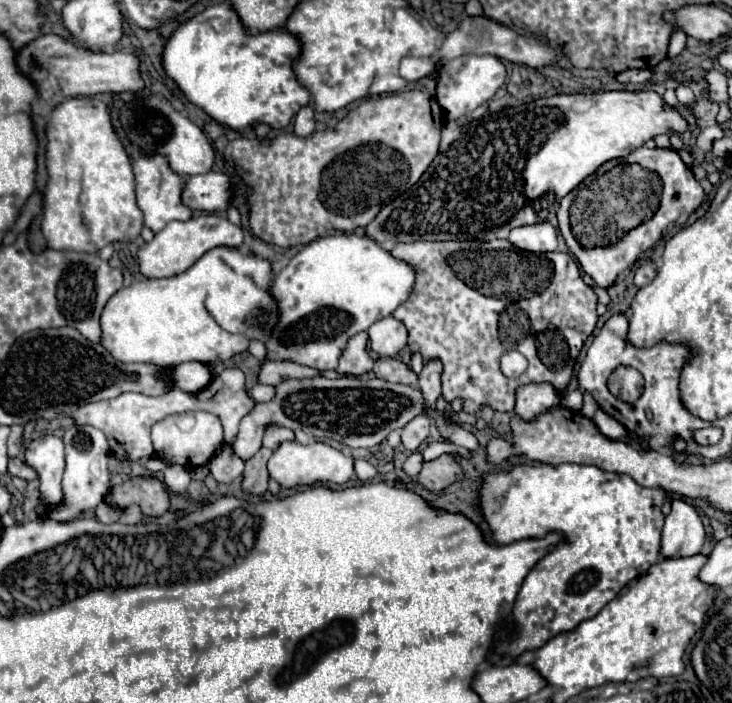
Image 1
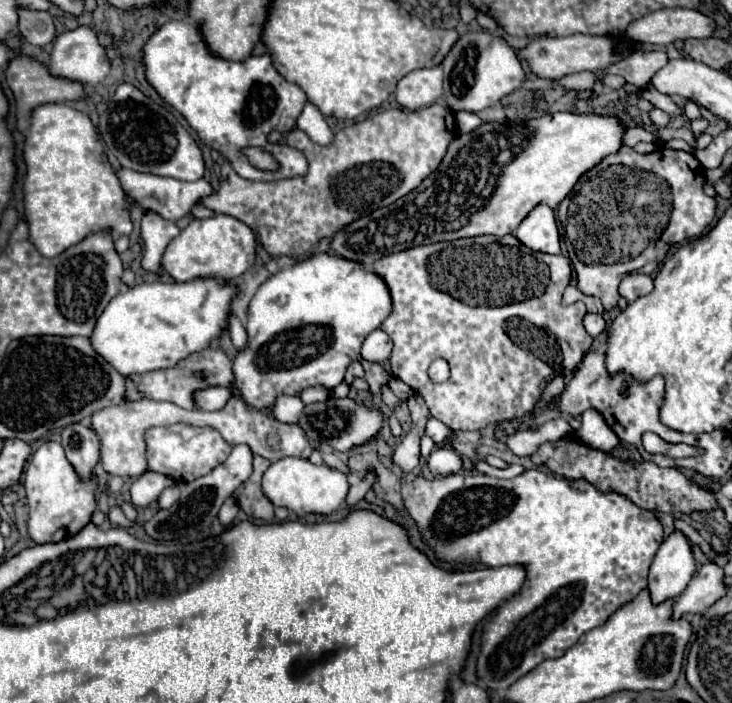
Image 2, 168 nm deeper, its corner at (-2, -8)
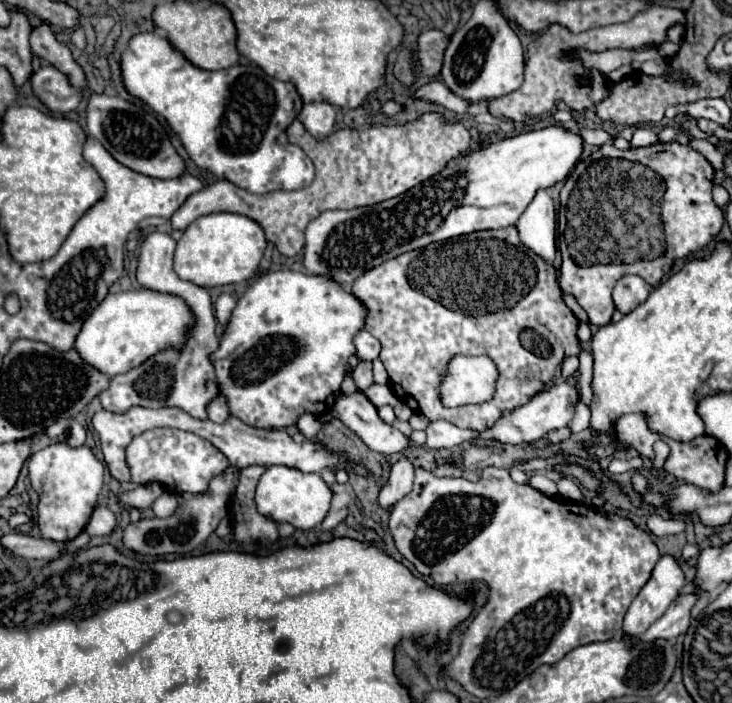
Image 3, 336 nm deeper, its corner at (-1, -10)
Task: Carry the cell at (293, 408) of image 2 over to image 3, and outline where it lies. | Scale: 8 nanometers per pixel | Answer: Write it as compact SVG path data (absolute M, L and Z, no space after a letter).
M303 414L303 416L299 416L299 420L297 420L297 428L299 428L299 432L301 432L305 438L313 440L313 438L317 436L319 428L321 428L321 422L319 422L315 416L311 416L311 414Z

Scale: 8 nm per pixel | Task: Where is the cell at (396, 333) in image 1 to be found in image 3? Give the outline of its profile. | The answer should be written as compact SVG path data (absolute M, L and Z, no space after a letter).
M359 330L357 336L355 336L355 340L353 340L353 344L355 344L357 356L359 356L361 360L375 360L375 358L379 356L381 344L379 344L379 340L377 340L373 334L369 334L367 330Z

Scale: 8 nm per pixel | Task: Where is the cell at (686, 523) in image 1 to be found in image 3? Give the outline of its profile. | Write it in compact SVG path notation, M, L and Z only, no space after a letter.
M663 556L657 562L649 582L631 602L623 620L623 634L629 638L639 638L657 618L661 618L661 614L665 614L667 606L677 598L683 584L685 576L675 558Z

